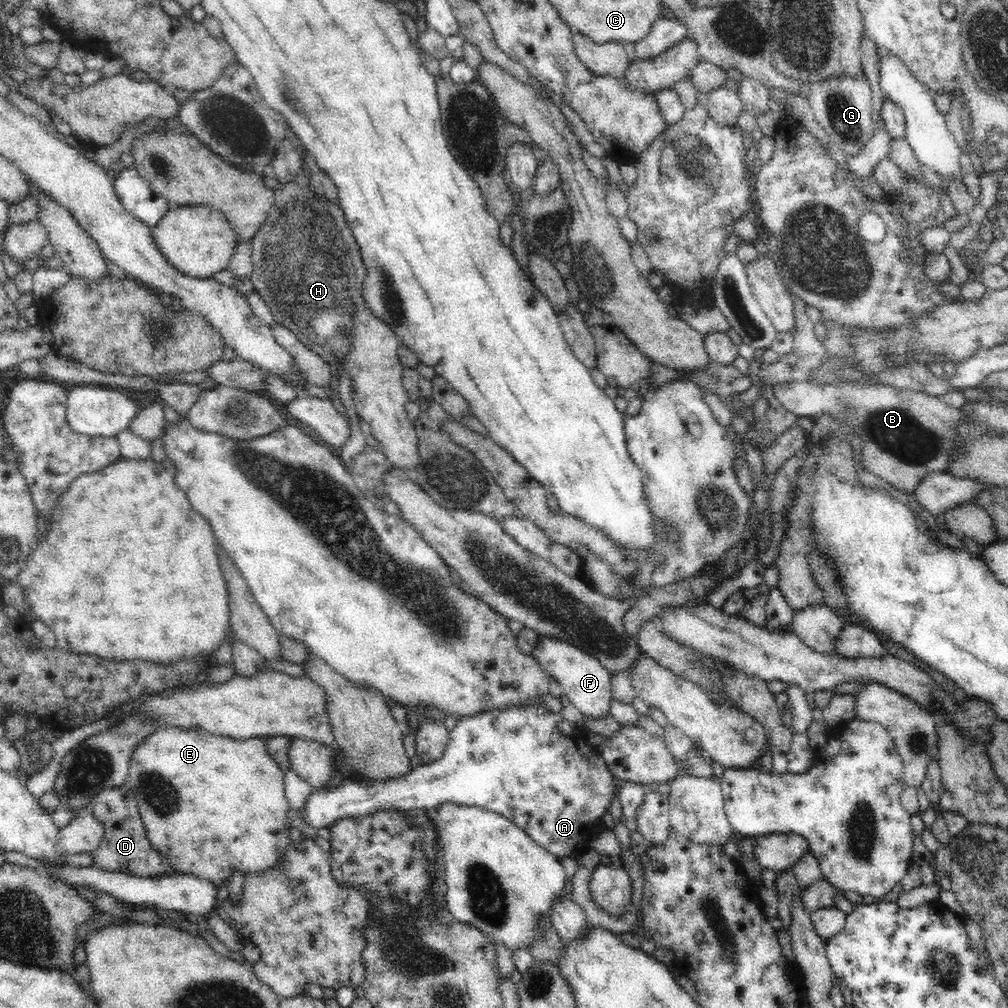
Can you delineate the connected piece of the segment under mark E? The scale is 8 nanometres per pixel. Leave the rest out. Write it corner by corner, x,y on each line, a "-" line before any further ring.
162,727
157,729
154,734
150,734
142,744
138,744
137,748
134,748
133,756
130,758
125,786
134,790
135,794
139,796
141,801
139,813
147,832
147,840
155,850
165,855
166,859
169,859
169,862
173,864
174,874
197,876
198,879
207,880
215,888
220,888
222,882
226,882
234,872
240,872
242,876
251,876
274,868
282,860
286,848
289,848
290,842
292,842
290,840
292,822
290,822
290,816
288,816
290,804
286,800
284,773
274,756
270,755
269,748
266,748
266,738
234,740
232,737
214,735
214,733
206,731
202,727
186,729
182,727

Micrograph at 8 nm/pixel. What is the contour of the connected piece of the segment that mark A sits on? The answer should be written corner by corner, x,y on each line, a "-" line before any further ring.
510,706
459,720
449,732
444,754
434,762
410,770
409,775
372,784
363,784
354,777
344,779
344,784
332,792
314,790
300,813
305,822
319,829
332,826
340,818
362,818
376,814
378,810
435,810
446,803
476,806
509,819
526,832
534,843
559,859
579,857
590,847
590,840
602,828
602,818
610,810
612,798
618,798
618,788
608,767
600,756
600,750
596,752
594,747
590,747
585,735
577,727
570,726
561,713
552,712
544,706

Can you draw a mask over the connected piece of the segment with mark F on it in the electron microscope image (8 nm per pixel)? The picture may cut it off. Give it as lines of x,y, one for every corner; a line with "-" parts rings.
542,636
538,647
530,653
542,665
542,669
550,678
558,679
563,688
563,693
574,704
583,716
590,718
604,718
610,714
612,702
612,673
590,653
586,653
576,646
563,640

